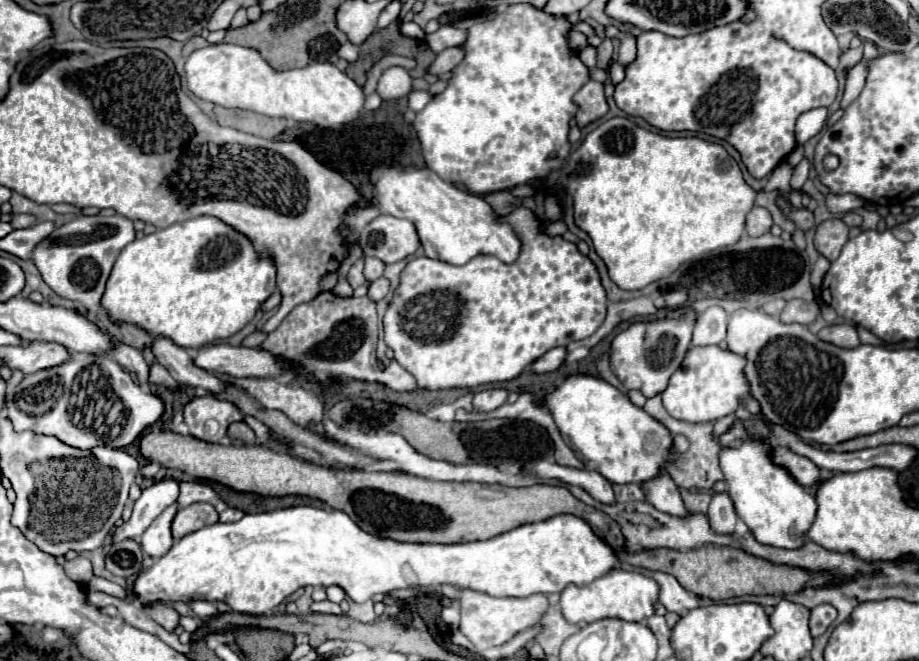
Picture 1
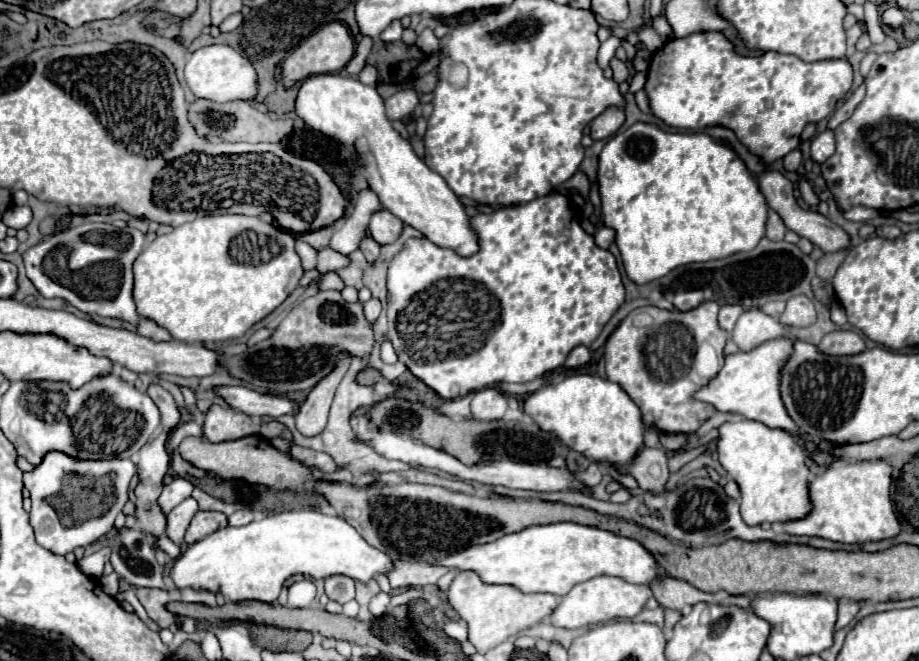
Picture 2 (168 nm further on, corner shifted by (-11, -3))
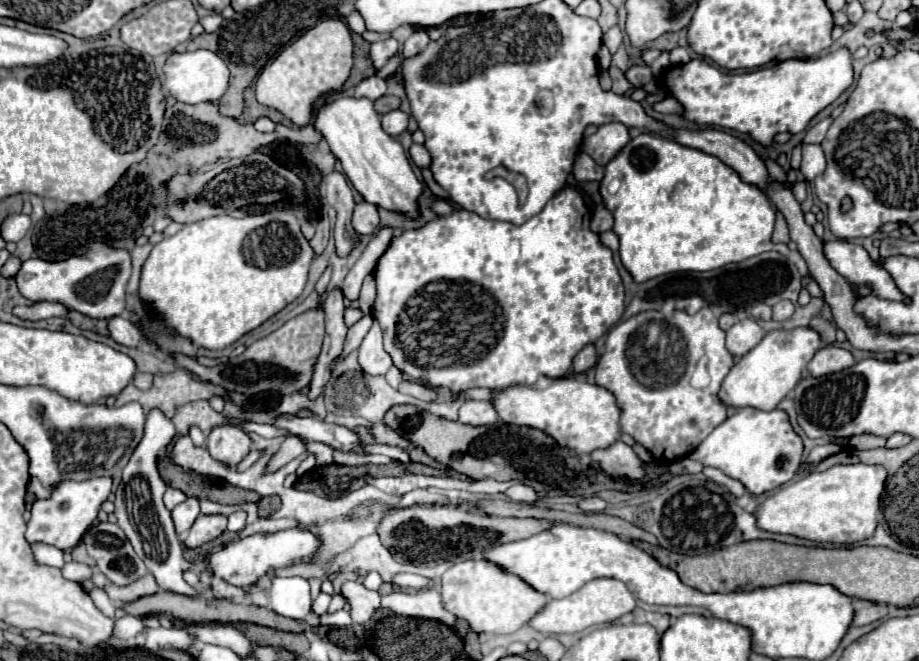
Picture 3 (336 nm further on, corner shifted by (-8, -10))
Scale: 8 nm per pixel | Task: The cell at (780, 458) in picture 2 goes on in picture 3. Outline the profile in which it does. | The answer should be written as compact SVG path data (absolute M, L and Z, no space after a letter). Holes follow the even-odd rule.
M754 407L736 409L724 423L720 423L692 453L690 459L702 465L716 467L724 475L742 481L742 485L752 495L762 495L774 491L776 487L788 483L800 467L802 439L794 431L788 413L782 409L760 411Z

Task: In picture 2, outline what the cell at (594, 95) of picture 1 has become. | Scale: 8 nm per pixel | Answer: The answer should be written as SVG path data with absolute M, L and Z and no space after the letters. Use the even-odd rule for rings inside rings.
M609 106L605 108L603 114L599 114L593 122L591 122L591 138L593 140L603 140L613 136L621 124L625 122L625 112L617 106Z

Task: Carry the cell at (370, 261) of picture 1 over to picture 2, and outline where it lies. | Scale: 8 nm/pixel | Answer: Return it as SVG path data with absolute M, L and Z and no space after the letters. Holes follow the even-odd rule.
M365 238L363 242L361 242L361 246L359 246L361 250L363 250L363 254L365 254L365 258L367 258L367 262L375 262L377 258L379 258L379 252L381 252L381 246L373 240L373 238Z

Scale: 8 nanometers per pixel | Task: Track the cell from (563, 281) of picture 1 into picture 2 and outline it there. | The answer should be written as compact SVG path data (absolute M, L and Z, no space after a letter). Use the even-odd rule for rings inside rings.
M549 194L543 198L533 200L531 204L525 206L509 206L495 210L491 214L479 214L471 218L471 224L481 240L481 250L477 256L471 258L461 258L449 248L439 248L427 238L411 238L405 242L405 248L391 260L389 264L389 274L387 274L387 290L389 290L389 308L387 308L387 318L389 318L389 340L399 356L399 360L419 378L423 380L431 390L435 390L441 398L451 400L457 396L465 396L469 392L489 388L503 382L529 382L535 380L559 366L563 366L565 356L575 348L575 346L589 346L603 330L603 326L611 320L611 316L619 310L619 306L625 300L625 290L621 284L621 274L617 270L615 256L609 250L601 250L595 246L593 236L585 234L581 228L579 220L575 218L575 210L569 202L567 196L563 194Z

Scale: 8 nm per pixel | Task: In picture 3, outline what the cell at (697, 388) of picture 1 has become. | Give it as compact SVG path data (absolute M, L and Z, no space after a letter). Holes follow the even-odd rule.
M796 327L790 331L770 331L766 337L748 351L726 375L722 383L722 401L730 407L754 407L762 411L772 411L778 403L792 393L800 381L808 361L822 347L822 337L812 327Z

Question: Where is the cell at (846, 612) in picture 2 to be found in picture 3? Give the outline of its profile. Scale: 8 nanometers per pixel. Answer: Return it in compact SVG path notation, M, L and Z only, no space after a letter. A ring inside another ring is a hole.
M862 603L862 605L856 607L854 625L874 623L878 619L884 619L886 615L888 615L888 605L882 605L882 603Z

